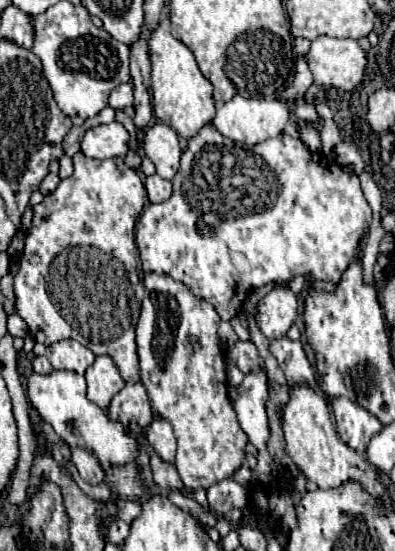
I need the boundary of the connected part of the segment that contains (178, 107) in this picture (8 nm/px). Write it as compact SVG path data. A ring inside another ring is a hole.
M163 18L147 40L151 56L151 92L153 92L153 112L155 116L171 126L179 136L191 138L199 128L209 124L215 116L213 86L201 74L193 52L179 40L171 36L169 18Z

